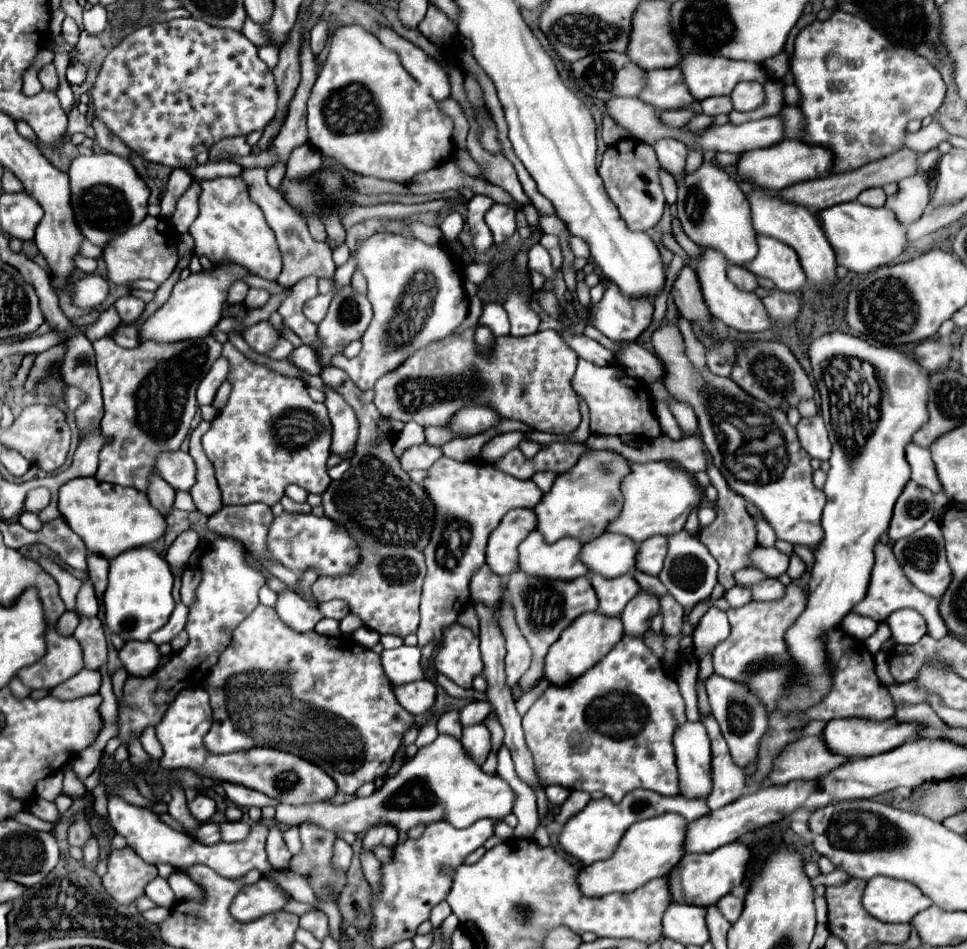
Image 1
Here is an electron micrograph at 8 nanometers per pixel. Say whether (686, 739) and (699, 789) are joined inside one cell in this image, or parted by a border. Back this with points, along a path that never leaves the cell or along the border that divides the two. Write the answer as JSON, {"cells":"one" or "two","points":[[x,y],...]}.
{"cells":"one","points":[[686,765]]}

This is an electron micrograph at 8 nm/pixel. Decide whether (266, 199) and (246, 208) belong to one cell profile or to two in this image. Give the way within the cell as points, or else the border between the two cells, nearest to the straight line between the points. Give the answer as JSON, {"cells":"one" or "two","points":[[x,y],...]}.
{"cells":"two","points":[[242,175],[242,178],[246,181],[250,198],[262,209],[263,217],[265,217],[268,226],[272,228],[281,253]]}

